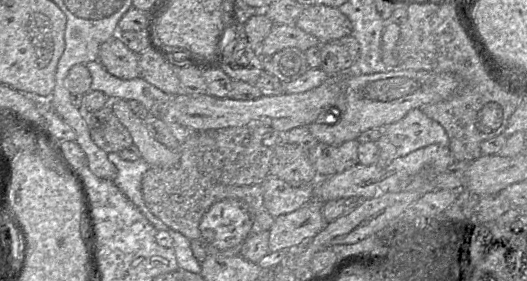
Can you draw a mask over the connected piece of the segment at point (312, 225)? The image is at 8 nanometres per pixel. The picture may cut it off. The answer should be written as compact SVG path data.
M312 199L303 207L276 217L269 230L269 251L276 252L282 249L289 249L301 243L307 243L316 236L327 224L322 214L323 204L319 200Z

